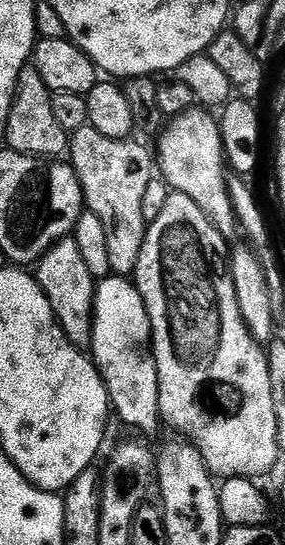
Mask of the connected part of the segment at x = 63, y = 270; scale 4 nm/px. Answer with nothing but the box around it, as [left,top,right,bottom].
[35,237,95,348]

